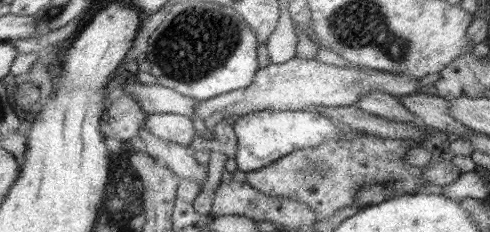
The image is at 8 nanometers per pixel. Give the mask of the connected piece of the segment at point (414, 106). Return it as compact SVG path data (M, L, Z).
M414 92L398 97L398 100L422 125L432 126L442 134L448 132L459 137L463 137L468 132L466 126L462 126L450 116L449 102L436 94L426 95L426 93Z

